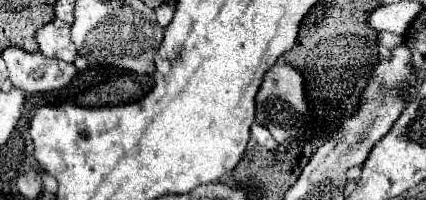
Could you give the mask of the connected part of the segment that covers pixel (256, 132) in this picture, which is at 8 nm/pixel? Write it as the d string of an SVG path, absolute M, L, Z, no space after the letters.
M253 124L251 126L251 134L255 136L255 140L257 140L257 144L261 144L263 148L267 148L267 150L271 150L271 152L277 152L277 142L275 142L275 138L267 132L261 124Z

